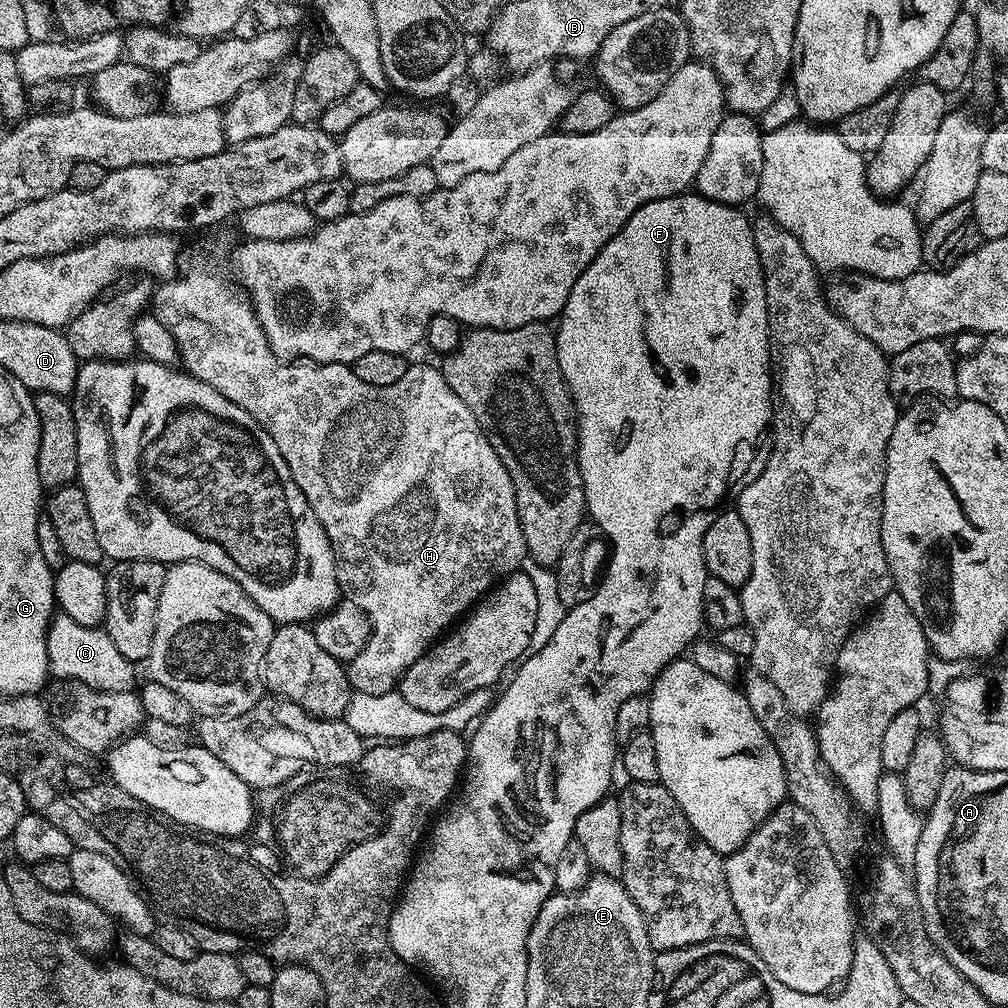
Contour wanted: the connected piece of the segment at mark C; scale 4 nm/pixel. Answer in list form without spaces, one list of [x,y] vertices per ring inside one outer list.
[[[56,614],[52,616],[51,623],[47,626],[45,644],[48,671],[53,677],[61,680],[77,680],[94,690],[107,692],[130,692],[137,683],[137,665],[118,651],[118,646],[110,642],[110,634],[105,632],[103,627],[78,626],[74,618]]]

